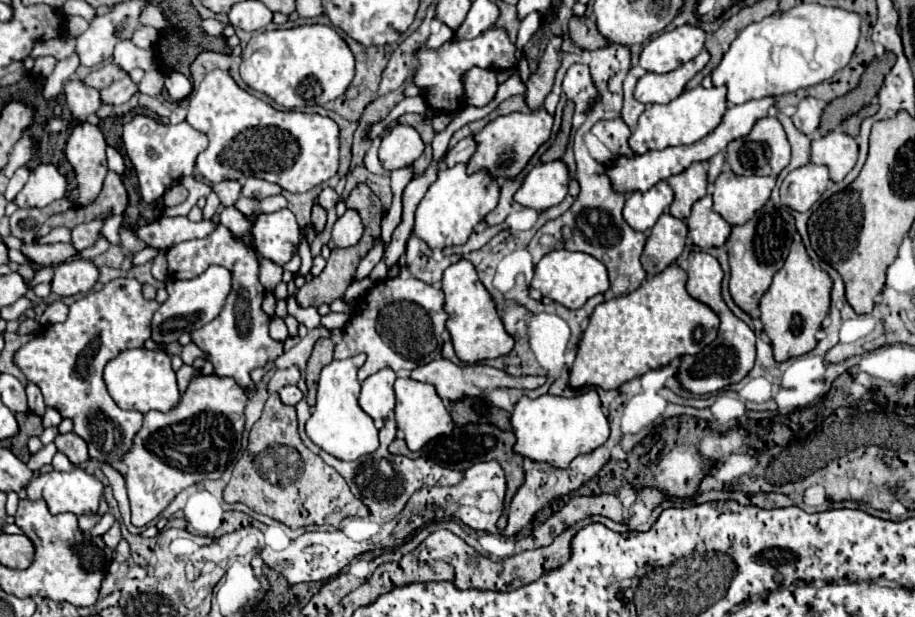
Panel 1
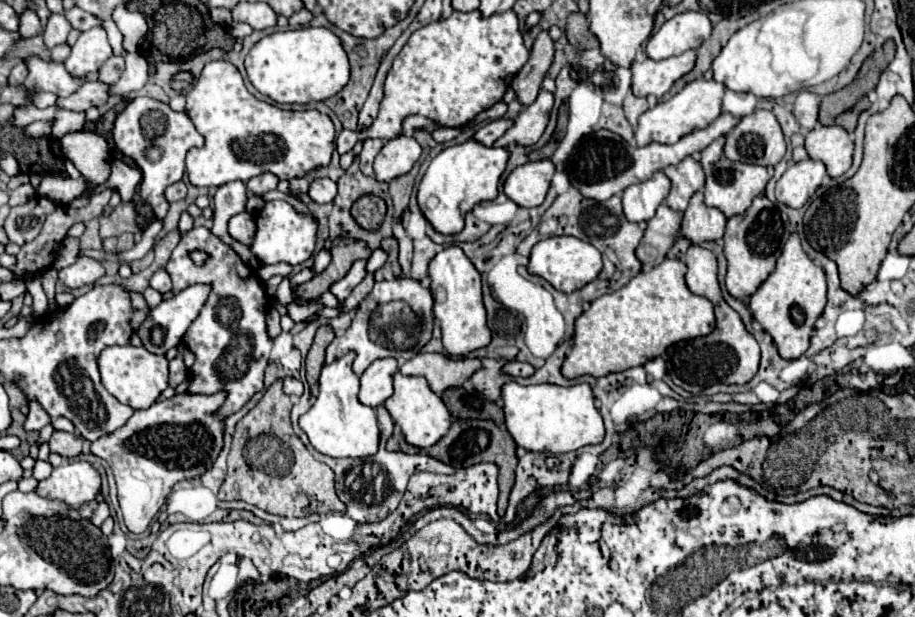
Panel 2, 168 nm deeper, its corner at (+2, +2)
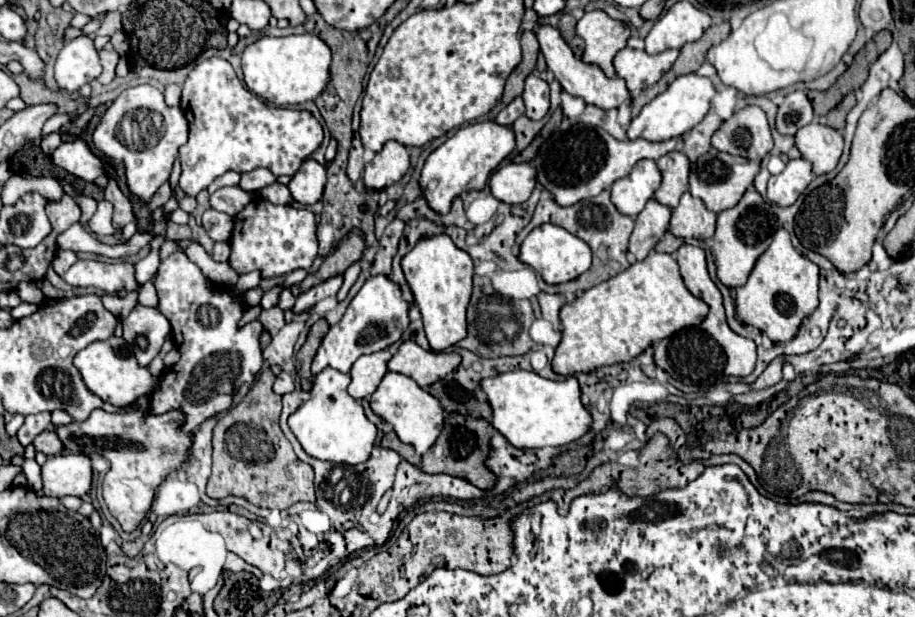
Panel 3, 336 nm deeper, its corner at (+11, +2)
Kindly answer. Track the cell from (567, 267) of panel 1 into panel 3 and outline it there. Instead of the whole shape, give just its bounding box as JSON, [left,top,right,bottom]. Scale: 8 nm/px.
[519,224,591,284]

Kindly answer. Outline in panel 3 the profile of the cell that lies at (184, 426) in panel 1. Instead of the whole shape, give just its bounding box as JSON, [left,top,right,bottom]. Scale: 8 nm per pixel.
[55,410,193,532]

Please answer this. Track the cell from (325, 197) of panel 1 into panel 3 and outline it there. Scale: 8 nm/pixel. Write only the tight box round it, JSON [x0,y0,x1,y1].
[289,160,325,206]

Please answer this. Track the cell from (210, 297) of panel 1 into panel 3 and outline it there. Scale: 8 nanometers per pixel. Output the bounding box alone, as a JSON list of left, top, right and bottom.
[123,304,171,366]

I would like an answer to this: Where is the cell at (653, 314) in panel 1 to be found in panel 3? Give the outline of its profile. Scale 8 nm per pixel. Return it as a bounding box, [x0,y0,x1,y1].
[553,252,709,376]

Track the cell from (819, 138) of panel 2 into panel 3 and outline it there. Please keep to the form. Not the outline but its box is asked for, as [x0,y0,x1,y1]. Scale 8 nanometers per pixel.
[795,122,843,176]

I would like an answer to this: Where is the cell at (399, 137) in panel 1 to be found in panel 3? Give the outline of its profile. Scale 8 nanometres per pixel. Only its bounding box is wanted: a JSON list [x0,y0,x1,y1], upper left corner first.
[365,142,409,190]

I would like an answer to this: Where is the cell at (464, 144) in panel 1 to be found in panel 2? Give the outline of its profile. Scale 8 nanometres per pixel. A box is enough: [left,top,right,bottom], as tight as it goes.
[474,120,514,146]

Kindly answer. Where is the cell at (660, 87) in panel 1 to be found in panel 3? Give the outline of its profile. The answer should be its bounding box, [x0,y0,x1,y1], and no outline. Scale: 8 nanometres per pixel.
[613,48,679,90]

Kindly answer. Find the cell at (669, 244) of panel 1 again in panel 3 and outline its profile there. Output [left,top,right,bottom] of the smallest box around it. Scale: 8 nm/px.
[629,198,671,260]

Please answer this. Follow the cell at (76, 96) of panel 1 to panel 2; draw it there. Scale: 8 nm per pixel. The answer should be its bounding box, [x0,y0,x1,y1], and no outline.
[24,56,82,96]

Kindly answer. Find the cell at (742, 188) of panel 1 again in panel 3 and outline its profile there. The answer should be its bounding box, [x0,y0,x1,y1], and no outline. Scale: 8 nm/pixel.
[689,148,759,214]

